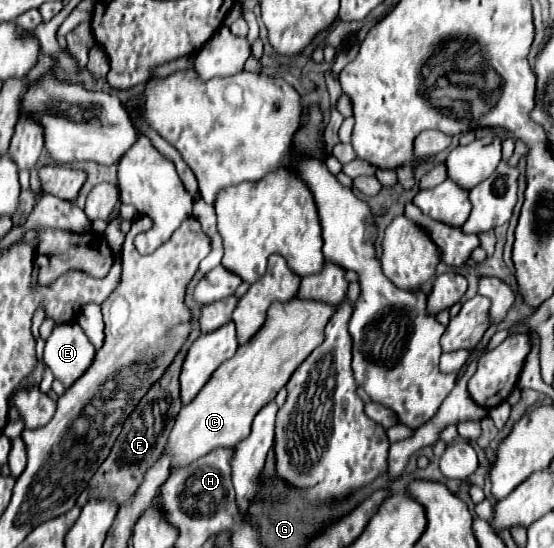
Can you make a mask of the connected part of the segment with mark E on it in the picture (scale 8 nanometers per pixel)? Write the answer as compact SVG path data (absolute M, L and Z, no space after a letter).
M77 322L63 324L53 330L45 342L45 364L53 376L65 386L73 386L95 358L95 348Z

